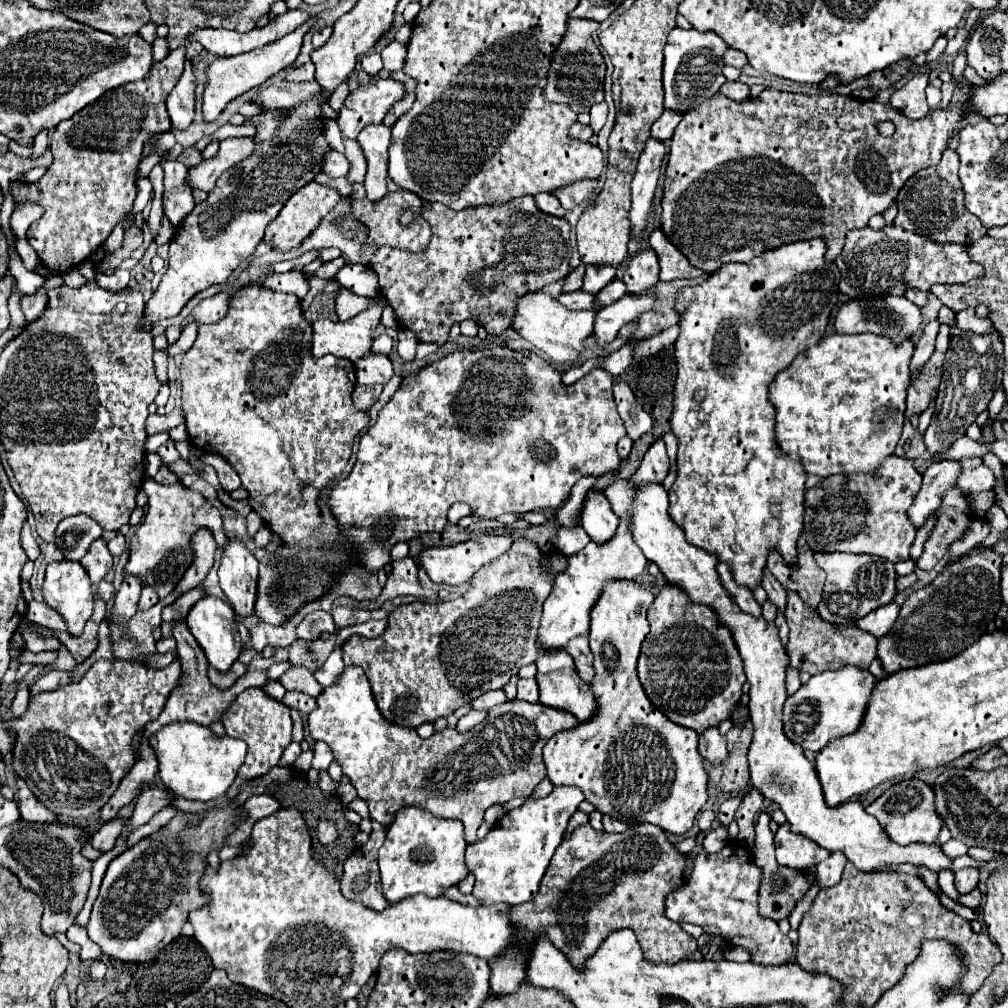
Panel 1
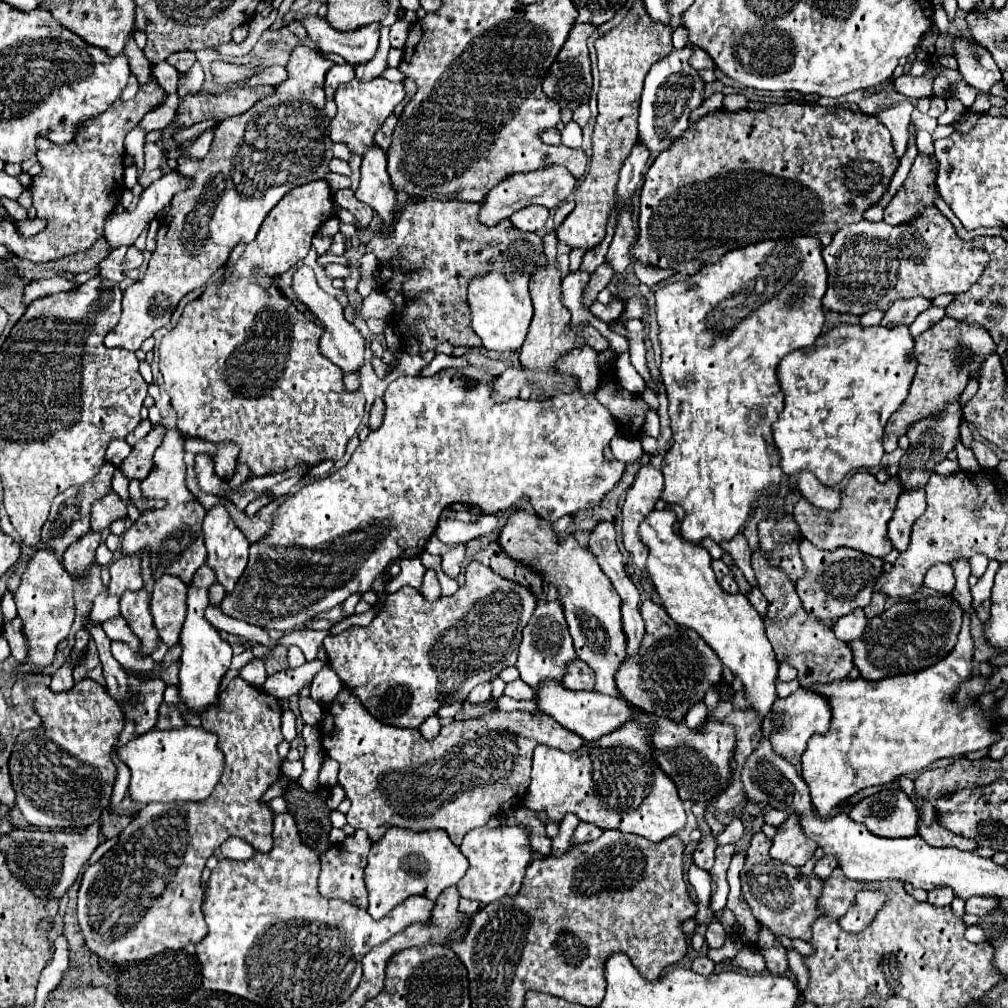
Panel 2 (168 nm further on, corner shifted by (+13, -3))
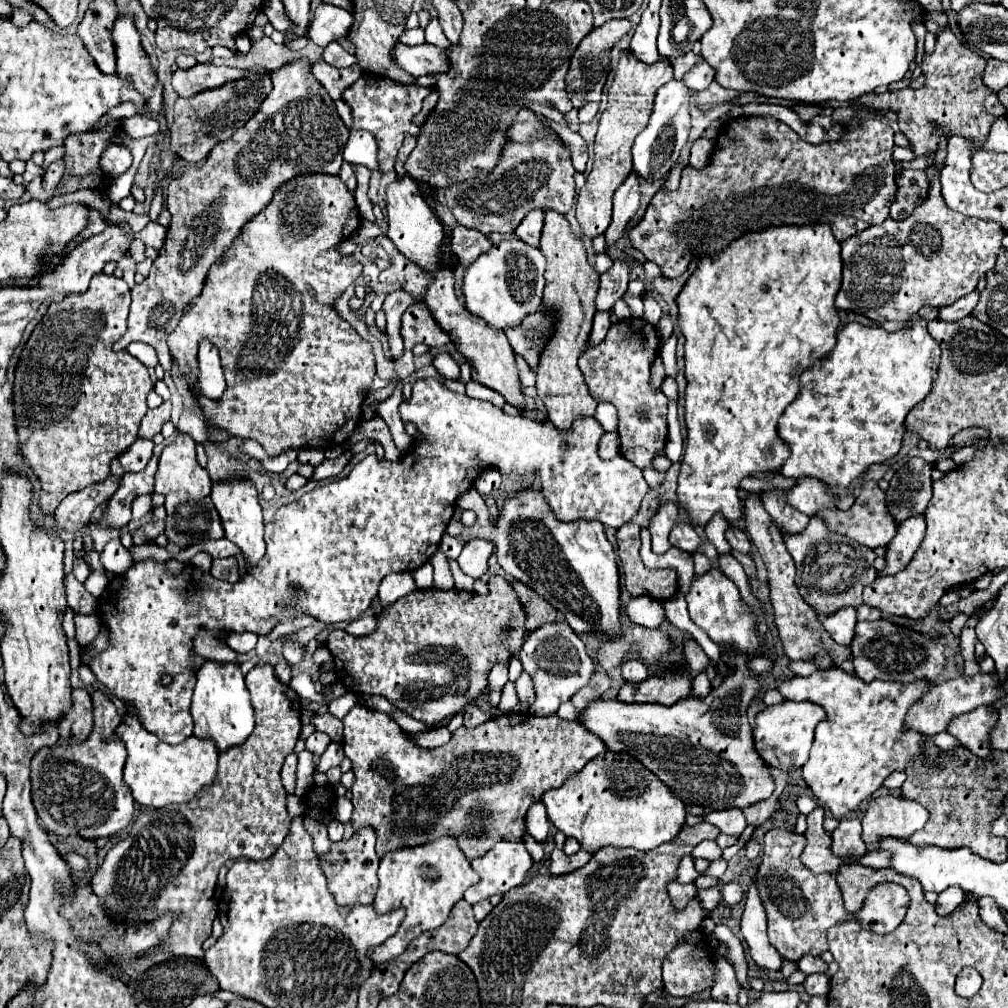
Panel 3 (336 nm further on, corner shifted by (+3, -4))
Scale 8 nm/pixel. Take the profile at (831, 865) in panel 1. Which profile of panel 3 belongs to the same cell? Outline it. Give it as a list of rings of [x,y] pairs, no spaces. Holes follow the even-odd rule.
[[[840,819],[840,825],[832,833],[832,851],[840,859],[860,859],[866,851],[866,843],[860,839],[862,827],[858,819]]]

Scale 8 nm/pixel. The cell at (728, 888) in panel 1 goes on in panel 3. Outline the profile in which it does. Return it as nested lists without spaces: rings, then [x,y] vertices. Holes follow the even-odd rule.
[[[812,973],[812,975],[806,975],[806,981],[804,981],[804,987],[806,987],[806,993],[808,995],[820,995],[820,997],[826,997],[828,995],[828,979],[824,973]]]

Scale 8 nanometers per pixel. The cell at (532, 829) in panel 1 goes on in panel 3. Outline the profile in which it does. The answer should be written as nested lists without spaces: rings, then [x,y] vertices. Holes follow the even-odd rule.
[[[502,839],[492,849],[488,849],[486,855],[482,855],[478,859],[472,859],[472,869],[480,875],[480,881],[478,881],[478,885],[470,887],[464,893],[464,899],[470,905],[474,905],[474,903],[478,903],[482,899],[492,897],[492,895],[504,895],[510,889],[514,889],[514,887],[518,887],[518,885],[522,885],[526,881],[526,875],[528,875],[532,865],[534,865],[534,861],[532,861],[530,853],[526,851],[524,841],[506,841],[506,839]]]

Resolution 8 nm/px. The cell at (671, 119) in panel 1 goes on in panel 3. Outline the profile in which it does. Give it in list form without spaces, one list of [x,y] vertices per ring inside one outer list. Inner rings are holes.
[[[632,171],[614,195],[614,217],[608,231],[604,233],[606,249],[614,247],[616,241],[624,235],[638,207],[640,207],[640,177],[636,175],[636,171]]]

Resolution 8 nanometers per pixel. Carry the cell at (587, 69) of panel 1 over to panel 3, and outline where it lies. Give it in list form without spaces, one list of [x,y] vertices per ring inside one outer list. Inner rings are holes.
[[[614,19],[614,21],[608,21],[604,23],[602,27],[596,27],[592,29],[592,33],[588,33],[582,43],[578,45],[578,49],[574,51],[572,55],[572,61],[570,61],[570,69],[566,73],[566,91],[568,91],[568,97],[570,101],[574,103],[576,109],[584,107],[586,103],[590,101],[600,101],[602,97],[602,87],[606,83],[606,75],[610,71],[610,65],[608,65],[608,49],[622,37],[630,31],[630,21],[626,19]]]

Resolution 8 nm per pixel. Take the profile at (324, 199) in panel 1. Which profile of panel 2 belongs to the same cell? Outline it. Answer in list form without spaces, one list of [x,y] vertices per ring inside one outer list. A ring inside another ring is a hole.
[[[318,180],[318,182],[310,182],[306,186],[296,186],[294,190],[290,190],[283,199],[274,206],[274,210],[270,210],[270,214],[266,216],[266,222],[262,222],[262,230],[258,230],[254,242],[250,244],[238,244],[232,252],[230,252],[230,258],[226,260],[224,268],[228,270],[222,284],[218,284],[216,288],[208,288],[208,292],[204,292],[200,298],[192,300],[190,304],[186,304],[178,324],[160,340],[160,372],[164,376],[164,388],[166,392],[170,394],[170,400],[172,400],[172,408],[176,410],[178,414],[178,430],[184,434],[184,436],[200,436],[200,438],[206,438],[214,444],[218,442],[224,442],[224,440],[232,440],[232,442],[238,442],[240,444],[240,456],[238,456],[238,462],[246,462],[254,476],[264,476],[268,474],[270,470],[276,470],[276,468],[294,468],[298,464],[318,464],[326,458],[334,458],[334,460],[340,460],[344,456],[344,450],[346,450],[346,444],[348,440],[354,436],[356,428],[360,426],[362,418],[364,418],[364,406],[366,406],[366,400],[364,400],[364,394],[360,390],[356,392],[348,392],[344,382],[342,382],[342,370],[338,370],[338,366],[334,366],[322,352],[320,352],[320,338],[322,338],[322,326],[320,324],[314,324],[310,322],[308,318],[304,318],[304,314],[300,314],[294,304],[280,292],[276,290],[276,280],[292,268],[292,264],[300,262],[306,258],[306,254],[310,252],[310,244],[312,244],[312,238],[314,234],[318,232],[318,228],[330,220],[334,214],[334,200],[332,200],[332,192],[330,192],[330,186],[326,180]]]

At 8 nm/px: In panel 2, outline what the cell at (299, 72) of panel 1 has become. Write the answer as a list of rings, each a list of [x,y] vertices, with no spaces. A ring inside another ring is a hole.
[[[268,66],[268,68],[260,68],[252,74],[252,78],[246,78],[244,84],[246,86],[258,86],[258,84],[280,84],[286,78],[286,68],[284,66]]]

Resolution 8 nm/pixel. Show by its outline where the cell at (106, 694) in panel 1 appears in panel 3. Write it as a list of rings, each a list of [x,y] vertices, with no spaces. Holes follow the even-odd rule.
[[[92,691],[94,729],[82,743],[56,743],[38,749],[30,763],[32,801],[46,831],[68,837],[78,835],[84,839],[110,837],[124,831],[134,817],[134,799],[130,787],[124,783],[126,747],[116,735],[122,715],[114,703],[102,693]]]

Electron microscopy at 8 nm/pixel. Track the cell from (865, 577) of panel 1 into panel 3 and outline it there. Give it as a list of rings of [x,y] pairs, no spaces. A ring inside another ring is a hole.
[[[810,517],[808,527],[800,535],[786,535],[786,547],[796,563],[796,585],[806,603],[810,603],[816,613],[832,615],[842,607],[862,605],[862,591],[870,585],[878,571],[874,567],[876,553],[852,539],[834,535],[828,531],[822,519]]]

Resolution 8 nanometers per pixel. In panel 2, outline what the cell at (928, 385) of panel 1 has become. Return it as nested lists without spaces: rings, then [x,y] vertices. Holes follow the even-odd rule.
[[[942,318],[938,324],[934,324],[930,330],[922,332],[916,338],[914,356],[918,360],[918,370],[910,386],[910,394],[906,402],[890,416],[886,424],[884,434],[884,450],[894,452],[898,448],[898,438],[908,432],[908,428],[922,418],[930,416],[942,416],[944,408],[950,402],[956,402],[960,394],[964,392],[970,378],[978,380],[978,370],[986,356],[996,352],[996,344],[990,338],[988,330],[978,324],[960,322],[954,318]]]

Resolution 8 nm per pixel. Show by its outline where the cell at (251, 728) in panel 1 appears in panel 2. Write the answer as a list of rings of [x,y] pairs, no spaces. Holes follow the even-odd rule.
[[[240,676],[234,678],[226,690],[220,694],[220,706],[214,706],[210,710],[206,710],[202,714],[202,728],[208,730],[208,732],[214,732],[218,736],[218,748],[222,750],[224,754],[224,770],[222,770],[222,776],[214,788],[214,792],[202,800],[202,802],[154,802],[154,804],[146,804],[142,806],[138,812],[134,812],[134,818],[132,822],[120,832],[118,836],[118,844],[108,850],[96,864],[90,864],[86,866],[84,874],[82,874],[82,882],[80,882],[80,890],[78,890],[78,922],[80,922],[80,928],[82,928],[82,934],[84,934],[84,940],[88,944],[88,948],[98,954],[100,958],[108,960],[108,962],[134,962],[134,960],[146,960],[146,958],[152,958],[164,950],[182,950],[184,946],[188,944],[196,944],[200,942],[206,934],[208,934],[208,926],[204,922],[204,914],[200,910],[202,906],[202,882],[200,882],[200,874],[206,866],[206,860],[214,854],[216,848],[220,848],[220,844],[230,838],[230,836],[238,836],[242,840],[246,840],[256,852],[270,852],[272,848],[272,820],[274,820],[274,812],[270,808],[268,802],[262,802],[262,796],[264,792],[278,780],[280,776],[280,756],[276,752],[276,746],[284,740],[282,736],[282,728],[280,728],[280,716],[282,716],[282,708],[280,708],[280,700],[274,698],[274,696],[268,696],[264,690],[248,684],[246,680],[242,680]]]

